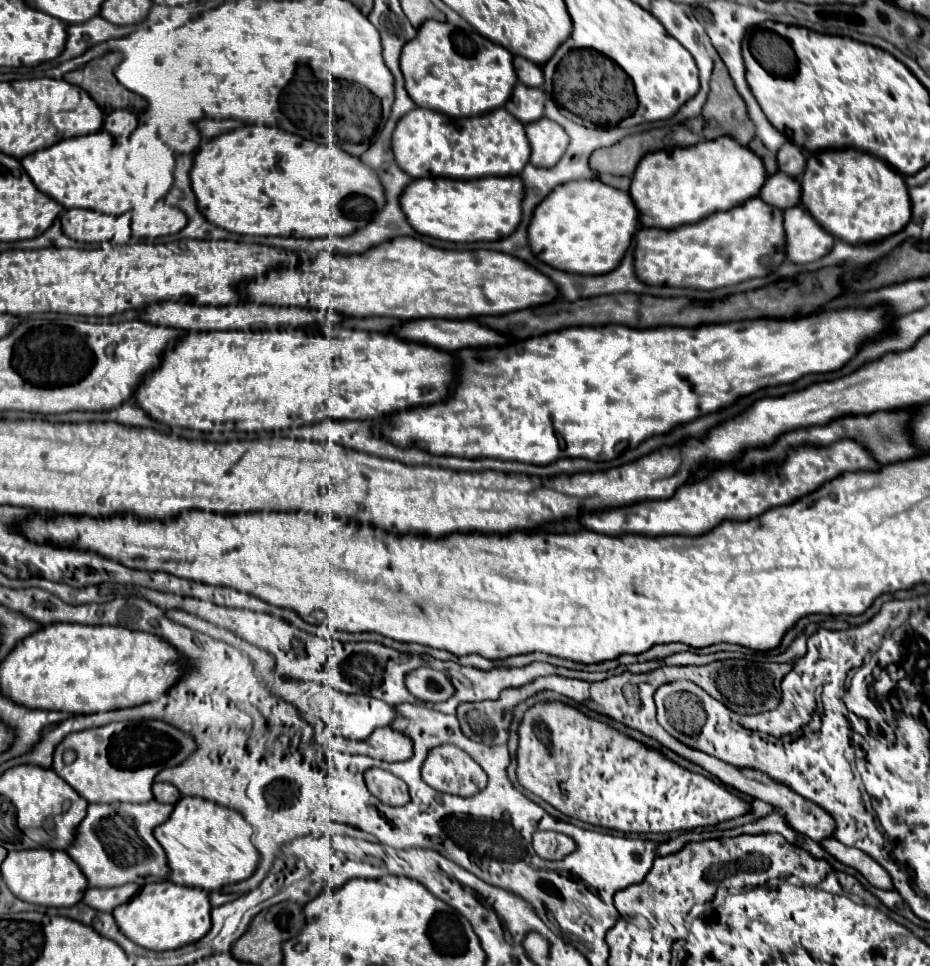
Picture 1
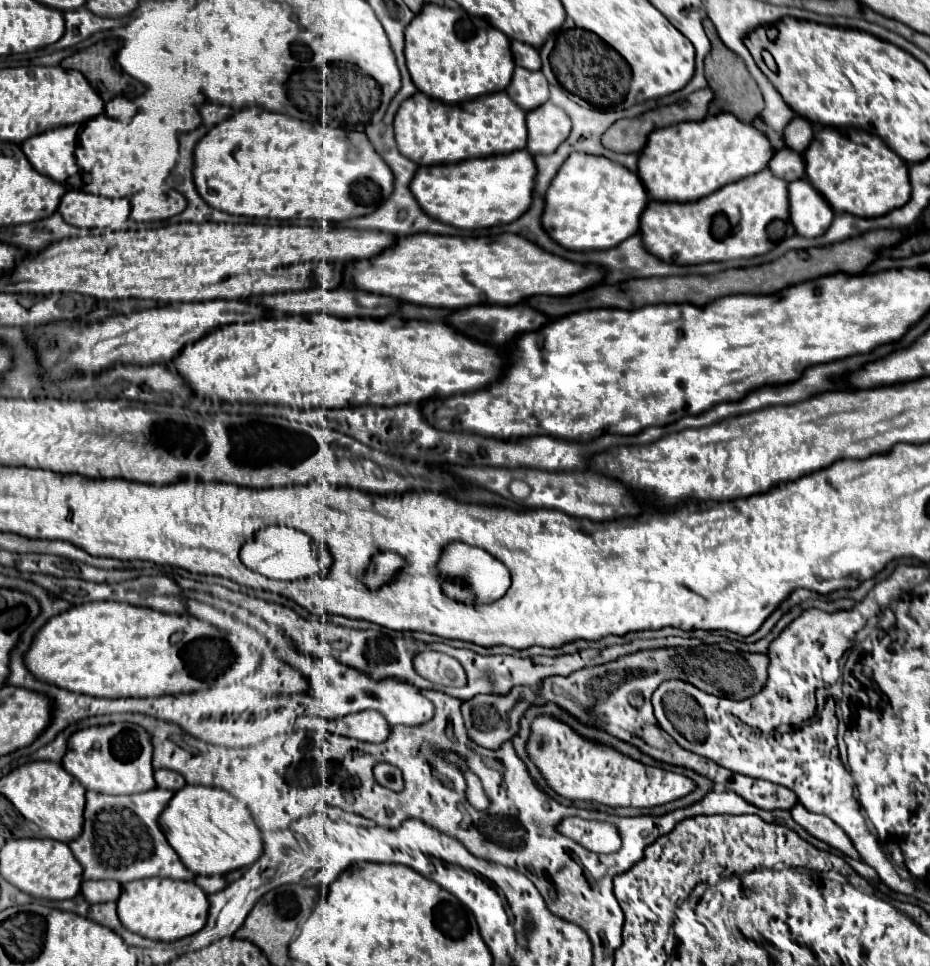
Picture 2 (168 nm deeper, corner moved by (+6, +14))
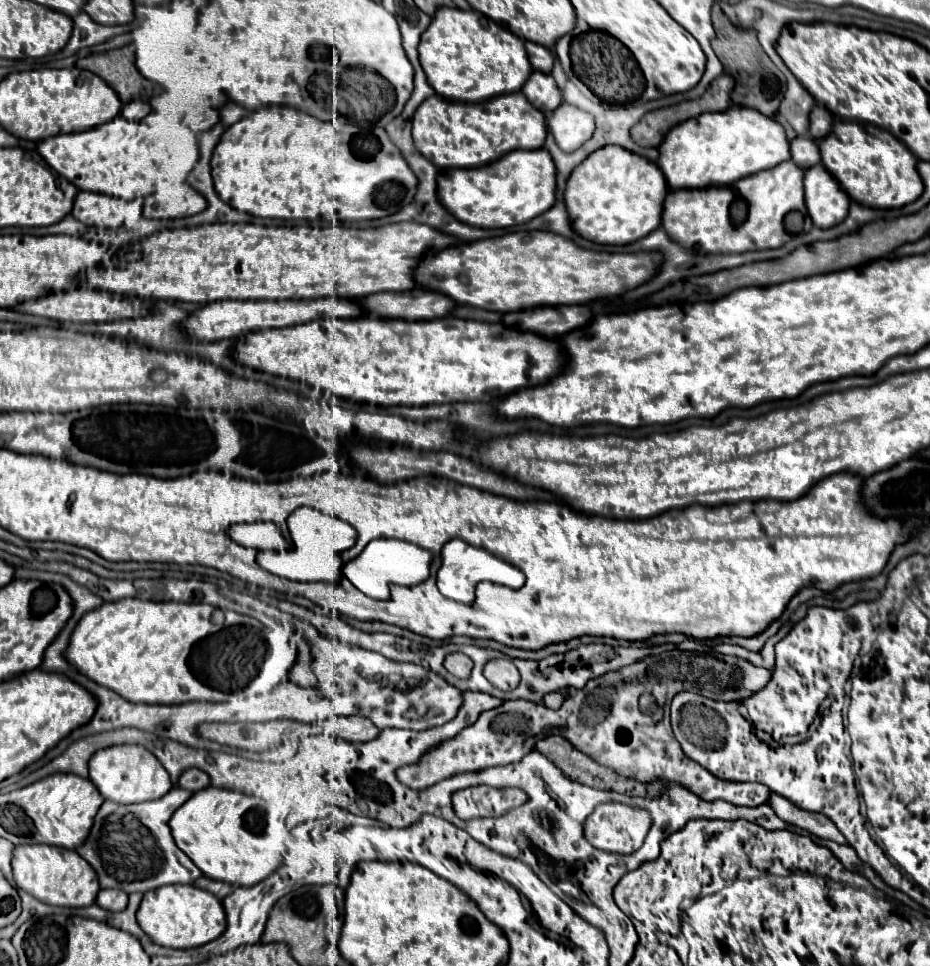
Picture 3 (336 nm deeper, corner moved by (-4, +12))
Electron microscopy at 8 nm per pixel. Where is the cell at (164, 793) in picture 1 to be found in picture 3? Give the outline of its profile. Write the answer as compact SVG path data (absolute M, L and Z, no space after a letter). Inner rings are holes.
M188 768L180 776L180 788L186 788L190 792L198 792L198 790L204 790L208 786L210 786L208 774L198 770L198 768Z

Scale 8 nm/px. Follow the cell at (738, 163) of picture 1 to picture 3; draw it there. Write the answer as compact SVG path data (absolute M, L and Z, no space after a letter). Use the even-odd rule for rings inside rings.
M730 106L724 112L706 112L690 118L672 128L658 150L658 166L670 188L734 184L744 176L768 170L790 158L790 144L782 124L748 106Z

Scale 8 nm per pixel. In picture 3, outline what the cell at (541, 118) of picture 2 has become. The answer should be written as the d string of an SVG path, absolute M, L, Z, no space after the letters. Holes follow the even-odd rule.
M564 102L560 104L560 108L556 108L556 112L550 114L548 128L552 130L556 144L564 152L574 152L586 140L592 138L596 124L594 124L592 114L580 110L578 106Z

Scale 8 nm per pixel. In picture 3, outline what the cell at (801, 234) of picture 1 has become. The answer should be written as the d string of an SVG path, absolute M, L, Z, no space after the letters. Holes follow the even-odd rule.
M822 164L806 170L804 188L808 214L812 216L814 226L830 228L846 218L850 198L838 184L838 180Z

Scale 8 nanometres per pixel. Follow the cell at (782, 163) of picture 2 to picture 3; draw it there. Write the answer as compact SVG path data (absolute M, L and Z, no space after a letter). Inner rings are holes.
M796 136L790 142L790 154L796 164L800 164L804 170L820 164L820 152L818 152L818 140L812 140L812 136Z

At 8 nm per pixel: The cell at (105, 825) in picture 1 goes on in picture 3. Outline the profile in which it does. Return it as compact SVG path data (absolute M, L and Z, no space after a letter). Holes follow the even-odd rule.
M172 788L160 800L140 804L104 802L94 818L86 842L76 852L96 870L100 888L118 888L126 894L148 892L166 884L192 884L202 876L198 866L176 846L168 820L192 796L190 790Z

